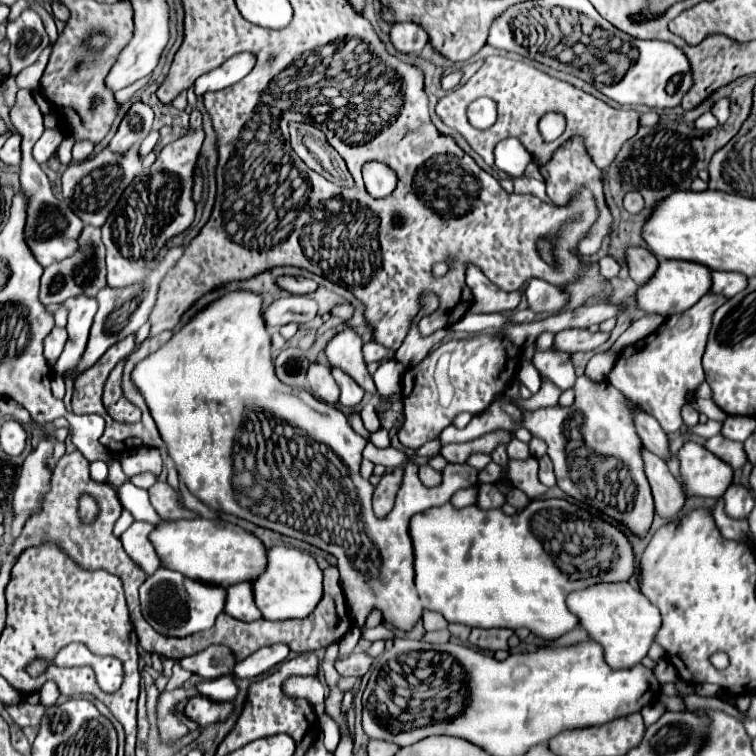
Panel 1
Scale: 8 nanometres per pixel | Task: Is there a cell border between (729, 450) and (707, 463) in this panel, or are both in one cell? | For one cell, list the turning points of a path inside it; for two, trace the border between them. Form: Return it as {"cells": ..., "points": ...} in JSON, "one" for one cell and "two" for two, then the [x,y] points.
{"cells":"two","points":[[703,445],[707,450],[710,450],[710,453],[725,461],[735,470]]}

